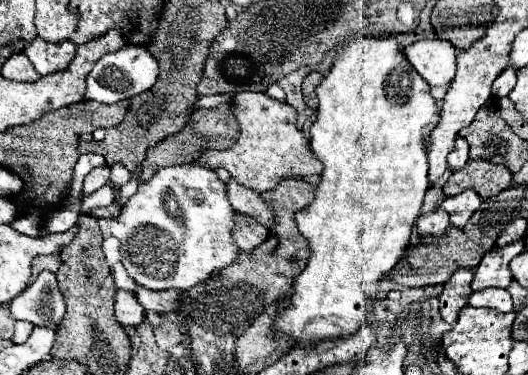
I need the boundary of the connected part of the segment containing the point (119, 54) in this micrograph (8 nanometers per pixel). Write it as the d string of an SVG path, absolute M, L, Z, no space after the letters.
M125 45L119 51L107 53L105 57L101 57L95 63L95 67L91 69L91 73L87 77L85 99L99 101L99 103L115 103L121 99L131 99L131 97L151 89L151 85L157 81L157 75L159 75L157 59L147 51L147 47Z

